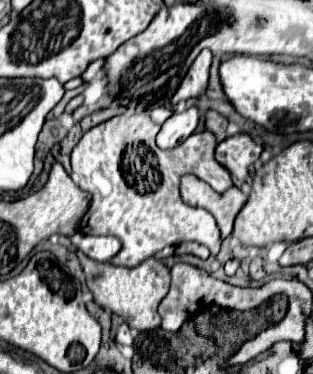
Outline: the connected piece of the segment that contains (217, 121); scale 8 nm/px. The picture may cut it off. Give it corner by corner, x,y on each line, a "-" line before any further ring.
207,110
207,114
205,114
205,126
207,126
207,130
211,130
211,132
217,136
217,142
221,142
221,140
227,138
227,134
225,134
227,118
221,116
219,112

